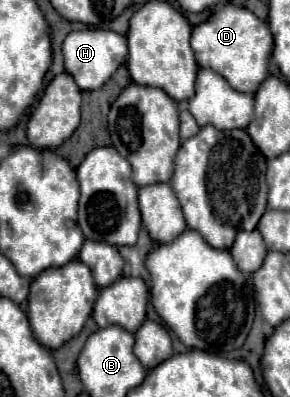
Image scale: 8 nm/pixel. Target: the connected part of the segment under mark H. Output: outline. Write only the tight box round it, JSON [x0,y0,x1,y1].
[62,29,126,89]

